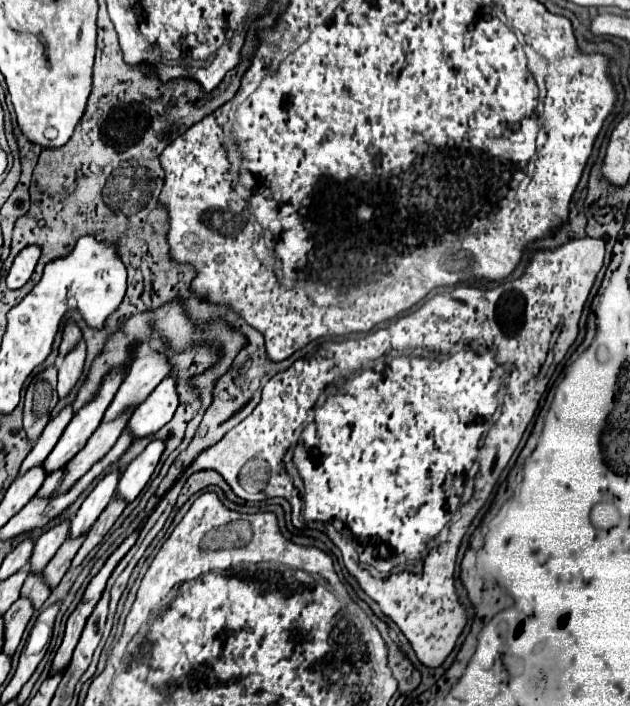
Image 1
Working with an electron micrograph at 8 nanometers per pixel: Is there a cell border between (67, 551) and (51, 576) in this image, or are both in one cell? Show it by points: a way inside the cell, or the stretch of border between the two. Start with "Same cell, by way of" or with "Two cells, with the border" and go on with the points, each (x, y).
Same cell, by way of (57, 564)

